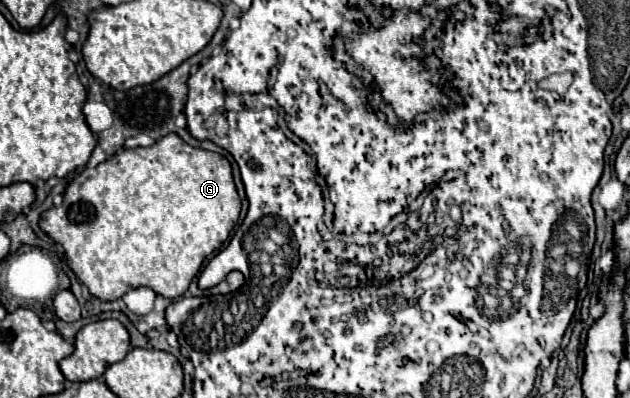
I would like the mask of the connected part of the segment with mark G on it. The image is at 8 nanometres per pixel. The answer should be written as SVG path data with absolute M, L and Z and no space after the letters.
M168 134L164 138L160 138L156 144L148 146L148 148L132 148L132 150L122 150L118 154L114 154L110 160L90 168L86 166L66 188L64 192L64 200L58 208L52 208L52 210L46 210L42 212L40 216L40 230L46 232L54 242L62 244L64 246L64 252L66 252L66 262L68 266L72 268L72 272L78 276L78 280L82 284L88 286L90 294L104 300L104 302L114 302L118 298L122 298L126 292L134 290L134 288L140 288L140 286L146 286L146 288L152 288L156 294L164 296L164 298L178 298L182 296L192 278L200 272L202 264L220 252L222 244L226 242L226 238L230 236L230 230L234 228L236 220L240 216L240 198L238 198L238 192L236 192L236 186L234 186L234 178L232 178L232 166L230 162L222 156L222 154L216 154L216 152L208 152L208 150L200 150L200 148L192 148L190 144L186 144L182 138L178 138L176 134Z

